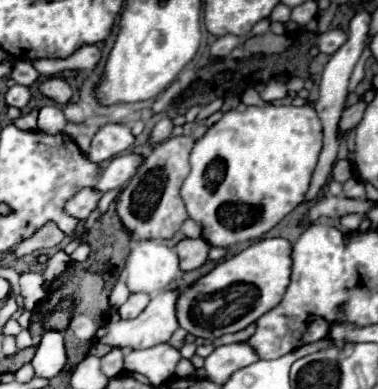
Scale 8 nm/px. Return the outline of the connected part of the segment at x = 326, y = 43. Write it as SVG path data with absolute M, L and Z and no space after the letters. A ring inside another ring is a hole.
M328 30L324 34L320 34L320 40L318 40L318 48L324 52L324 54L334 54L344 42L346 42L346 32L342 30Z

